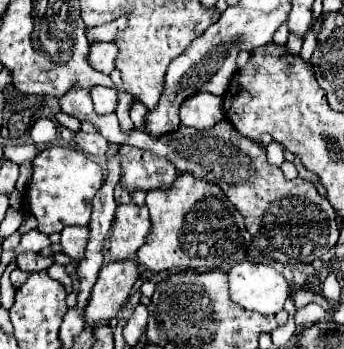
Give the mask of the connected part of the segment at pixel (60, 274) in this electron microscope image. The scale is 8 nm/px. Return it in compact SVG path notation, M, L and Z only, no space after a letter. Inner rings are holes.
M52 264L52 266L48 268L48 274L50 274L54 280L60 280L60 282L66 286L66 294L72 292L72 280L70 280L70 276L66 274L66 268L64 268L64 266Z

